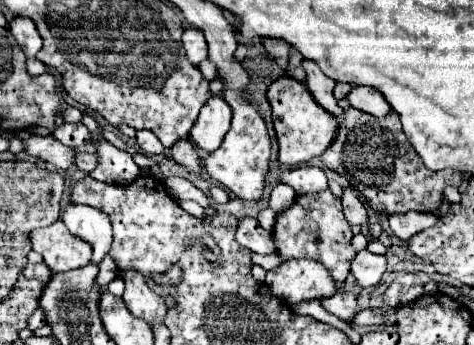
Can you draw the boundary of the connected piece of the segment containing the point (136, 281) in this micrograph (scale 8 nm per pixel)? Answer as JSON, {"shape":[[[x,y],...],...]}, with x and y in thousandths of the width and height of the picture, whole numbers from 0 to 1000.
{"shape":[[[264,783],[255,788],[255,806],[264,812],[264,852],[259,870],[272,893],[272,904],[285,922],[297,928],[348,928],[352,910],[352,887],[344,875],[340,858],[331,858],[306,817],[306,806],[297,806],[297,794],[289,794],[285,783]]]}

